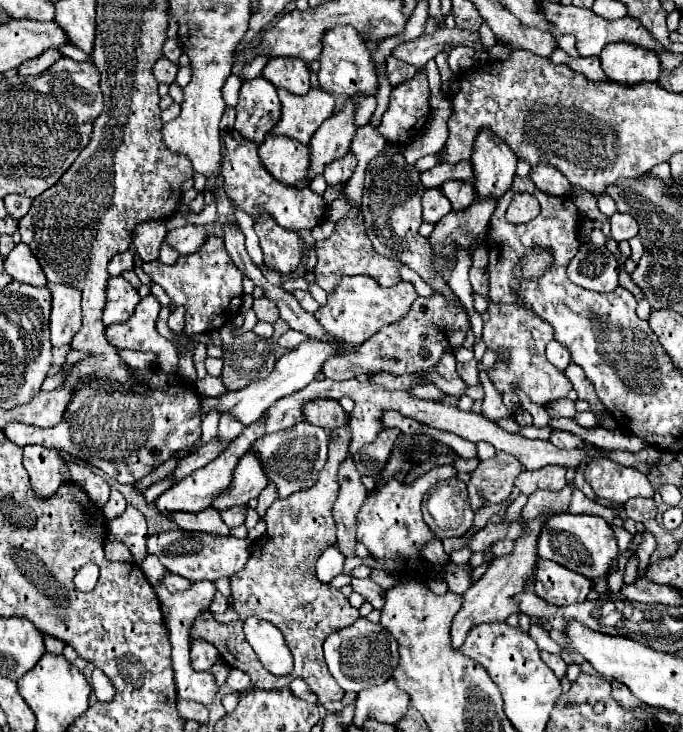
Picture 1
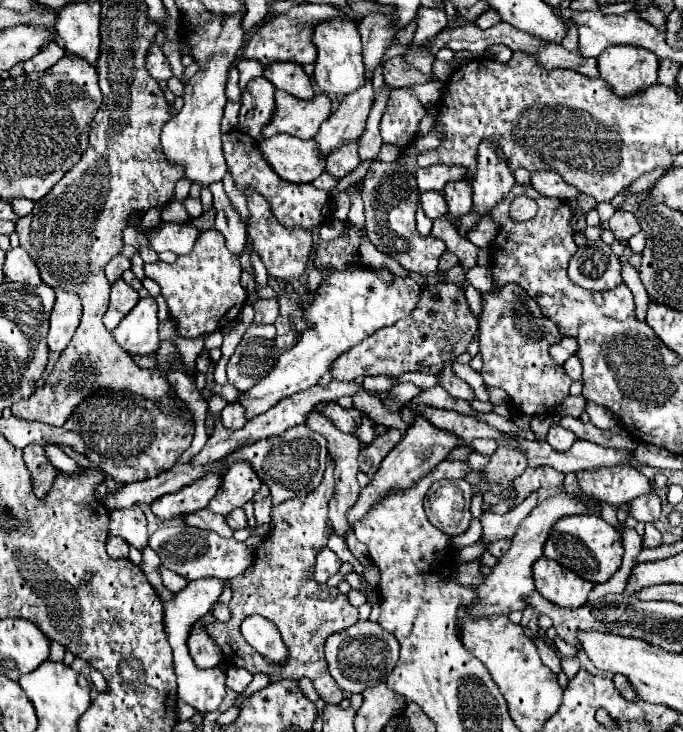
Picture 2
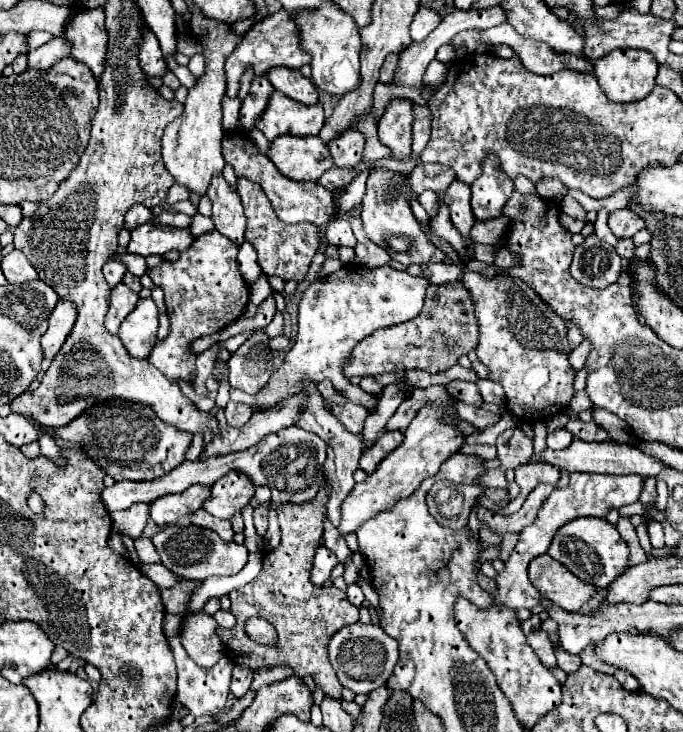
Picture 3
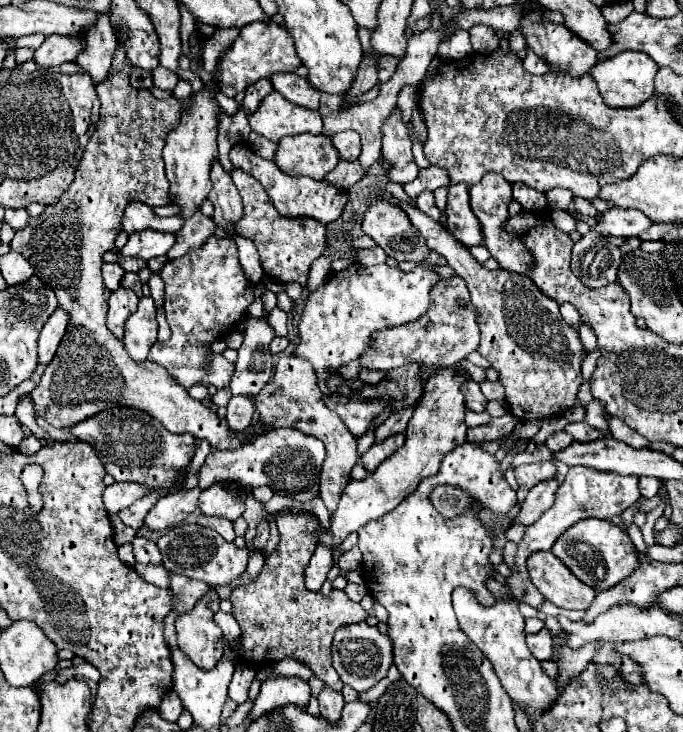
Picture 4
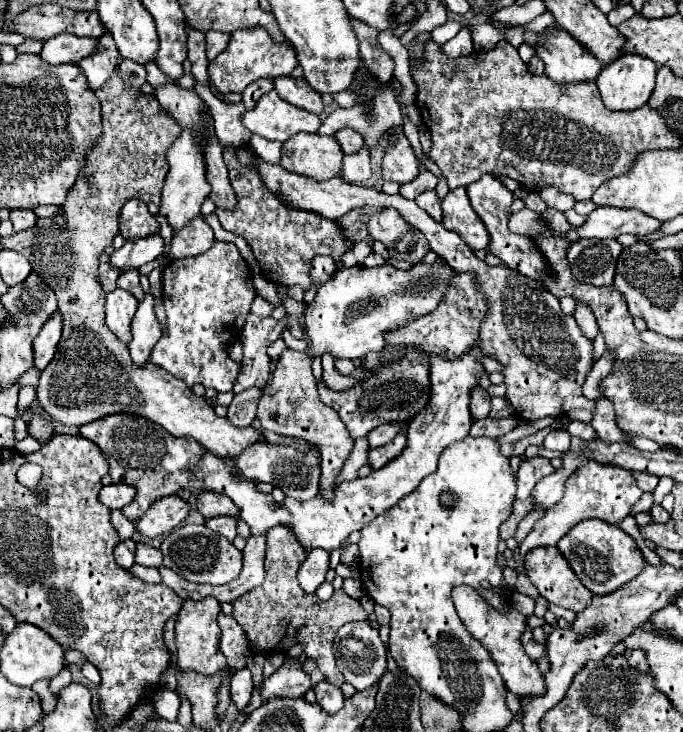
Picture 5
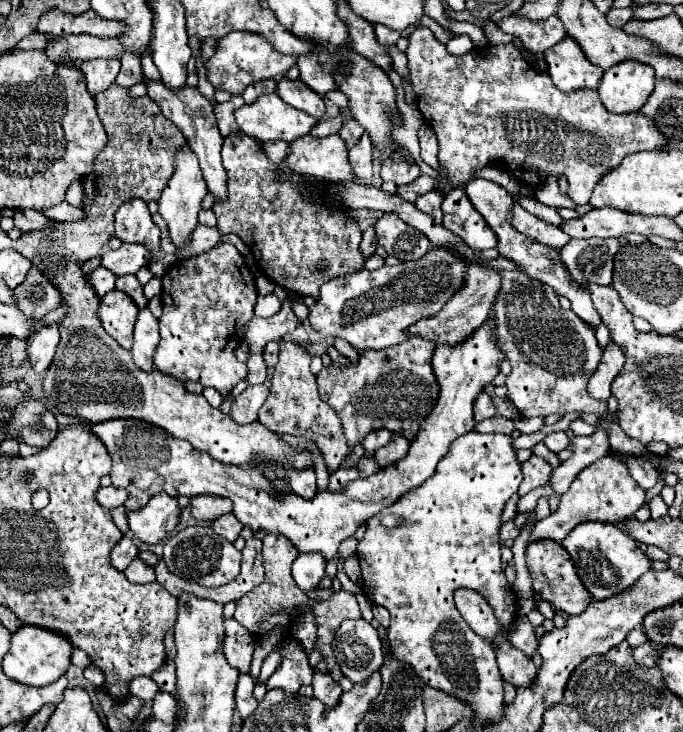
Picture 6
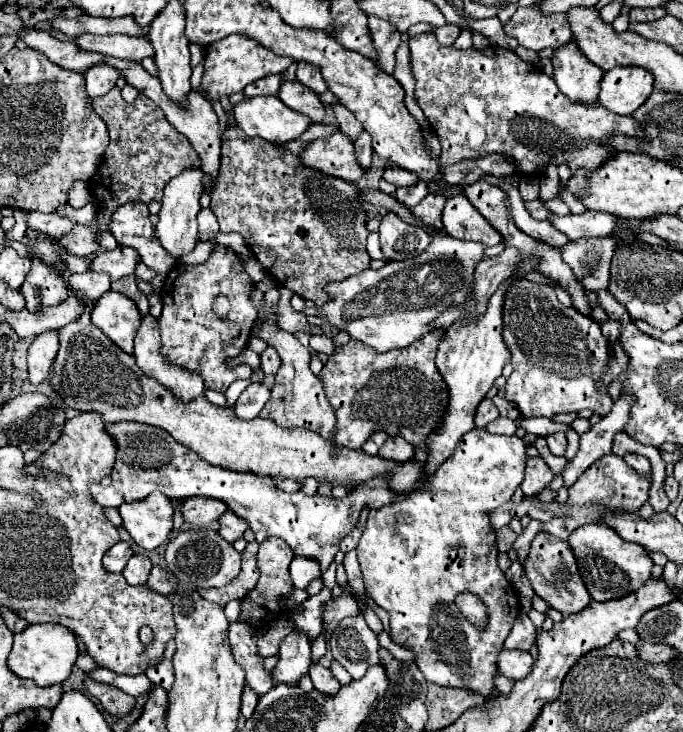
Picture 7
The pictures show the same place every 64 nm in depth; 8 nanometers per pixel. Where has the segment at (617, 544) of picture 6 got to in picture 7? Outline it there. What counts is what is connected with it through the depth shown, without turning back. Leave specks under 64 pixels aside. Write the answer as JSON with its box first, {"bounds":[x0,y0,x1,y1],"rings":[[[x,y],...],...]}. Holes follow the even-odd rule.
{"bounds":[568,524,652,602],"rings":[[[586,524],[576,528],[570,534],[568,544],[576,554],[580,576],[596,602],[608,602],[618,600],[620,596],[628,596],[628,592],[636,592],[636,588],[640,588],[640,584],[644,584],[644,580],[648,580],[650,576],[652,558],[648,556],[648,552],[632,542],[624,542],[612,528],[604,524]]]}

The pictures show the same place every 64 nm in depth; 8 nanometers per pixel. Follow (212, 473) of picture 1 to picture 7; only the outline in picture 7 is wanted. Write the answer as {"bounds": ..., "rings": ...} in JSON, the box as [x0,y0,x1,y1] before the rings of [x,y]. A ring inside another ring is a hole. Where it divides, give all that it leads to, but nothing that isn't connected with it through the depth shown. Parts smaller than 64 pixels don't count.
{"bounds":[120,492,174,550],"rings":[[[152,492],[138,502],[124,502],[120,506],[122,526],[128,530],[132,540],[144,550],[156,550],[166,544],[172,532],[174,504],[162,492]]]}

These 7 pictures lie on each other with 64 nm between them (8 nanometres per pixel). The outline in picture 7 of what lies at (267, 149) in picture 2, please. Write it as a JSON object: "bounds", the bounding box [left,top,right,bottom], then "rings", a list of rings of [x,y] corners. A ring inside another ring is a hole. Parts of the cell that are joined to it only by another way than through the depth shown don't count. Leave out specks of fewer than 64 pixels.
{"bounds":[300,130,366,182],"rings":[[[340,130],[328,138],[310,142],[300,158],[306,166],[346,182],[358,182],[366,174],[366,170],[356,160],[354,142],[348,140],[348,136],[344,136]]]}

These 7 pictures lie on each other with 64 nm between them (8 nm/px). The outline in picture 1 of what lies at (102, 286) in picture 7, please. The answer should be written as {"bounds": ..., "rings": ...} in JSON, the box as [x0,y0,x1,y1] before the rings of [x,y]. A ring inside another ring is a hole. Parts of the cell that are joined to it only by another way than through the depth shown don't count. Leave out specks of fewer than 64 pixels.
{"bounds":[108,250,134,278],"rings":[[[130,250],[122,252],[122,254],[116,254],[110,264],[108,264],[108,274],[110,278],[112,276],[120,276],[124,270],[132,270],[134,268],[134,254]]]}

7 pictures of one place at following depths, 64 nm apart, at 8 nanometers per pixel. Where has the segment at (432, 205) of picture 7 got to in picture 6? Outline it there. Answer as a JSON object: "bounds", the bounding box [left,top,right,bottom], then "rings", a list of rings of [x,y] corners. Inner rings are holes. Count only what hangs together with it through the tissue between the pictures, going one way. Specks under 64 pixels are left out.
{"bounds":[414,190,444,224],"rings":[[[432,190],[432,192],[426,192],[424,196],[420,196],[414,204],[416,208],[420,208],[420,212],[426,212],[428,216],[432,216],[432,220],[436,220],[436,224],[442,224],[442,200],[444,196],[440,194],[440,190]]]}

